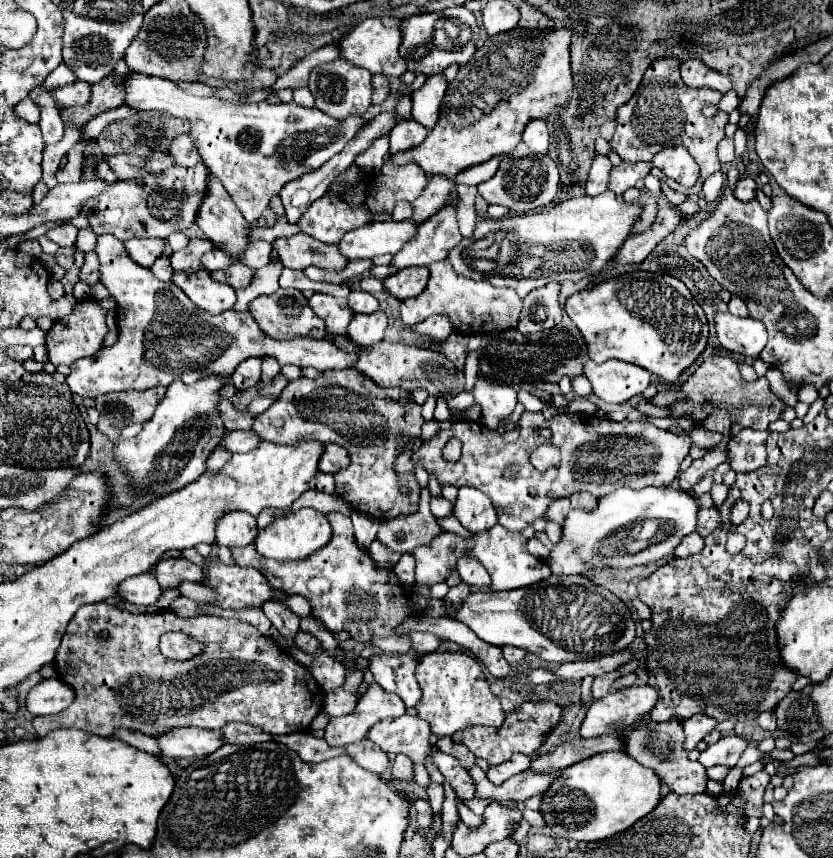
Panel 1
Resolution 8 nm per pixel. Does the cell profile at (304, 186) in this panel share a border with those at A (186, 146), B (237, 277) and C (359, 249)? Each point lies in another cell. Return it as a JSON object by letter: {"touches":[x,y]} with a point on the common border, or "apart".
{"A":"apart","B":"apart","C":"apart"}

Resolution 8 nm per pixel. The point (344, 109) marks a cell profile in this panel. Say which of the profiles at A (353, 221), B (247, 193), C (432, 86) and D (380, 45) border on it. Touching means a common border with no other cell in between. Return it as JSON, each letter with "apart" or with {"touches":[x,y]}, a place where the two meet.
{"A":"apart","B":{"touches":[337,118]},"C":"apart","D":{"touches":[356,64]}}

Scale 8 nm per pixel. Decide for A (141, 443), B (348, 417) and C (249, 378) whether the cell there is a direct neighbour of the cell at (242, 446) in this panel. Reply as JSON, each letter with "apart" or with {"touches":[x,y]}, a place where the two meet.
{"A":{"touches":[222,438]},"B":{"touches":[257,434]},"C":"apart"}

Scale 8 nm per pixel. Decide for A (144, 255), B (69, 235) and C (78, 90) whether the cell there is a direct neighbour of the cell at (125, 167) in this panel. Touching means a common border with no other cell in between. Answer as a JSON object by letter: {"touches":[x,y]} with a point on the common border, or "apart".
{"A":"apart","B":"apart","C":"apart"}

